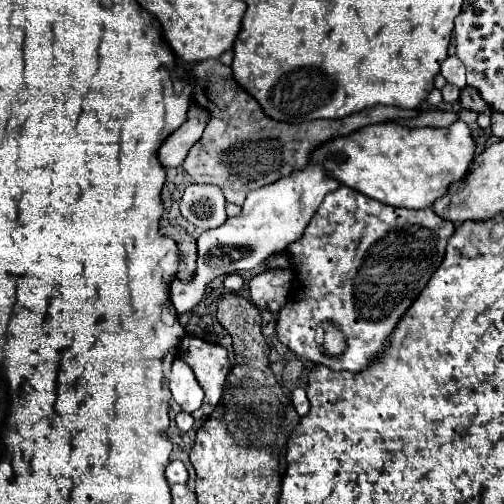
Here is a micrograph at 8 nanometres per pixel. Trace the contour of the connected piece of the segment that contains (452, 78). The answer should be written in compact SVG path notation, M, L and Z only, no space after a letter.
M447 57L441 63L441 75L447 79L447 83L457 85L459 89L465 87L465 65L459 61L459 57Z

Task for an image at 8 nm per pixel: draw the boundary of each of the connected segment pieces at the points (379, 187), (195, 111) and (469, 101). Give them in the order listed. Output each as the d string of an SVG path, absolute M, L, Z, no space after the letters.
M457 121L447 129L407 129L397 123L363 127L347 137L319 145L311 161L321 163L325 171L343 185L385 205L427 209L435 199L447 195L451 183L467 177L473 157L475 141L471 131L465 121Z
M191 103L187 121L179 129L175 129L175 133L167 135L167 139L159 147L157 157L163 167L179 167L183 163L193 143L199 141L199 137L203 135L207 117L209 117L207 109L201 109L195 103Z
M465 87L461 91L461 105L465 109L471 109L471 111L477 111L477 113L483 113L483 111L489 111L491 107L483 101L483 97L479 97L479 91L475 87Z

